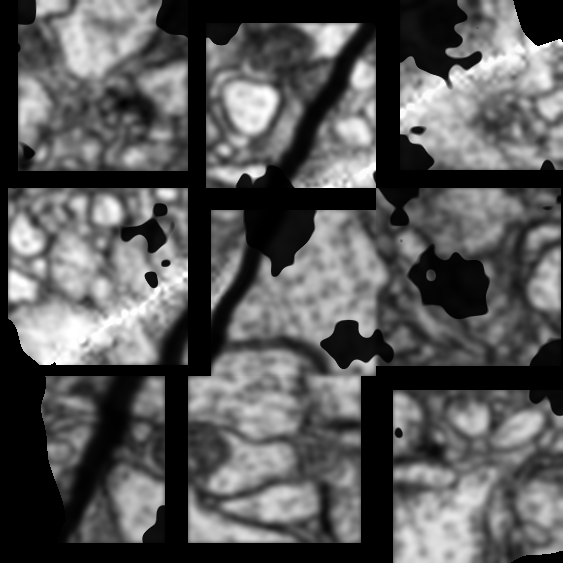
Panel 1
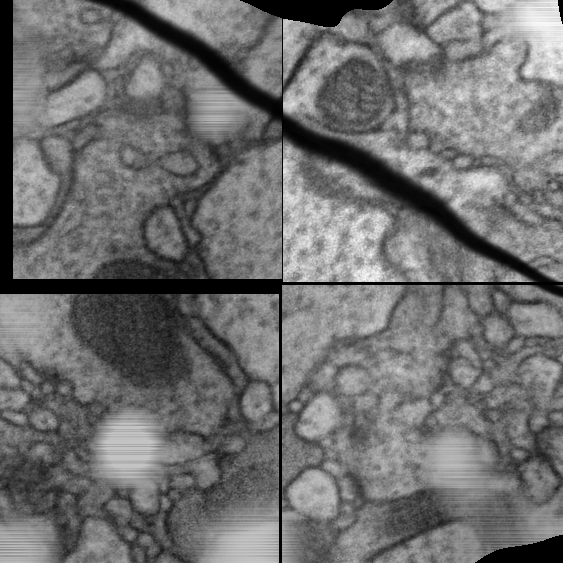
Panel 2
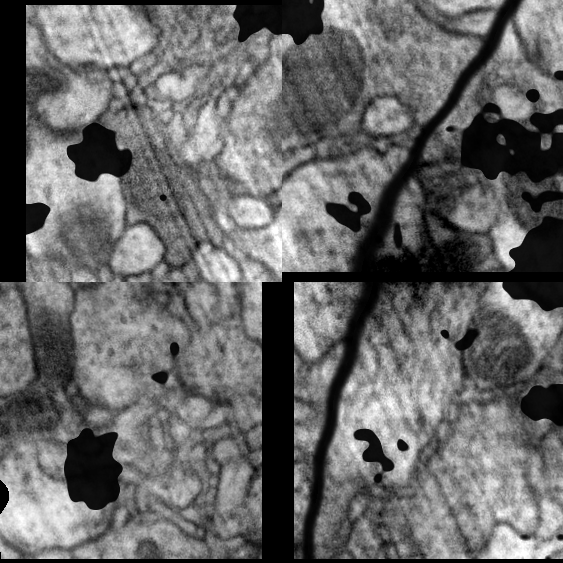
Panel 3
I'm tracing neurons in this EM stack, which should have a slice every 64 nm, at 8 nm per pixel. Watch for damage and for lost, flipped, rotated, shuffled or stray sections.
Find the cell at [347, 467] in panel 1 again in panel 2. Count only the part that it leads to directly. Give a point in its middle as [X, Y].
[204, 1]

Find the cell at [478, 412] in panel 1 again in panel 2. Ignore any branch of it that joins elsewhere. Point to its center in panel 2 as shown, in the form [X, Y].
[147, 82]

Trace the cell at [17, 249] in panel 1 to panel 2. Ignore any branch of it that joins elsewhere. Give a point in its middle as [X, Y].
[539, 374]

